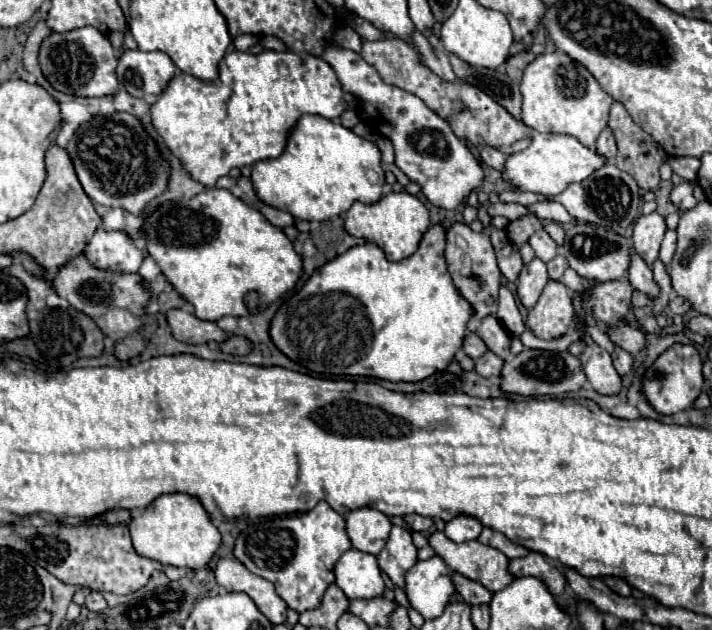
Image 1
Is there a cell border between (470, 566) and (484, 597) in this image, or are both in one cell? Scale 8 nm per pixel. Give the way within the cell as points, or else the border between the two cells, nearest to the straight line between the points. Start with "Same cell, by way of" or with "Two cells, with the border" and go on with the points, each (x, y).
Two cells, with the border (451, 570), (464, 575), (464, 577), (468, 577), (468, 579), (472, 579), (472, 581), (477, 581), (493, 594)

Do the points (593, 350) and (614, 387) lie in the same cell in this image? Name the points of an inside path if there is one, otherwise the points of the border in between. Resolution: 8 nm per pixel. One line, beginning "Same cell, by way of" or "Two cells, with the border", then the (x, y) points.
Same cell, by way of (603, 378)

